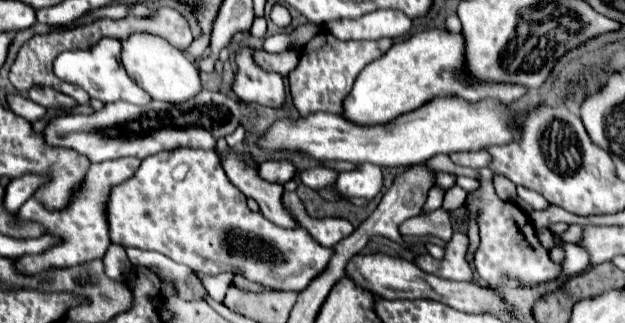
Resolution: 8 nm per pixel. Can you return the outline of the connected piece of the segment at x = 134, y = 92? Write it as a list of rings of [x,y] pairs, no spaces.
[[[102,38],[96,46],[88,48],[88,50],[74,50],[74,52],[62,52],[56,60],[54,60],[54,74],[68,82],[68,84],[76,84],[80,88],[84,88],[90,98],[98,98],[104,104],[108,102],[130,102],[130,104],[148,104],[152,98],[136,84],[132,82],[132,78],[126,74],[122,62],[120,62],[120,40],[116,38]]]

